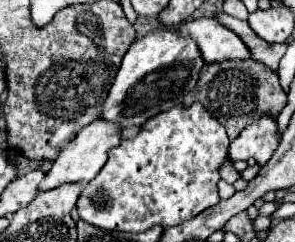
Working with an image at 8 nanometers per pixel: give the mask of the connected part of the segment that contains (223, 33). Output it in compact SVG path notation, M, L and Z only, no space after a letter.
M192 19L180 27L182 37L194 37L202 49L206 63L220 63L226 59L252 59L248 45L218 19Z

